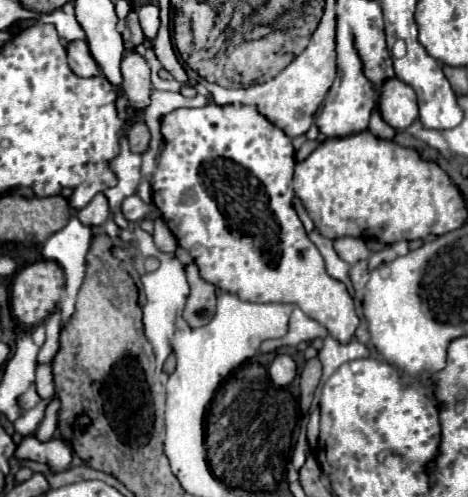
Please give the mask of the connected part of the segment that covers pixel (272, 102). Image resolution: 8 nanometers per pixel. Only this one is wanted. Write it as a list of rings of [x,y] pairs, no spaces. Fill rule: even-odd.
[[[325,7],[325,13],[323,13],[315,33],[311,35],[307,49],[295,61],[291,61],[277,77],[273,77],[265,83],[257,83],[257,85],[241,87],[241,89],[225,89],[215,83],[207,83],[207,89],[213,95],[213,101],[217,105],[241,103],[241,105],[257,107],[263,117],[267,117],[273,125],[283,129],[283,133],[287,137],[293,139],[297,135],[307,133],[309,125],[313,123],[311,117],[321,107],[325,93],[329,91],[329,87],[333,83],[335,71],[337,71],[337,67],[335,67],[335,7]],[[295,113],[301,113],[301,119]]]

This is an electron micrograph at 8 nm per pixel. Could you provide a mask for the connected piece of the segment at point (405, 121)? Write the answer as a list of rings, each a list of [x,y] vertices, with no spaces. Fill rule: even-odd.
[[[389,79],[379,89],[379,111],[391,127],[403,131],[419,117],[417,97],[409,85],[399,79]]]

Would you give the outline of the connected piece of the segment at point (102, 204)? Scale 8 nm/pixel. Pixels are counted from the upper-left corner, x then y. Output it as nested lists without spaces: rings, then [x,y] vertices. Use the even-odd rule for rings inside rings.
[[[97,193],[81,211],[77,211],[77,219],[83,225],[101,225],[109,217],[109,203],[103,193]]]

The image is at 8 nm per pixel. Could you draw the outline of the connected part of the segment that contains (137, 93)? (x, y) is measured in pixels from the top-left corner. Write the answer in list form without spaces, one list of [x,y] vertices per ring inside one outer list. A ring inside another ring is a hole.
[[[127,51],[121,61],[121,75],[123,75],[123,93],[129,99],[129,107],[139,111],[149,105],[149,95],[153,91],[151,79],[149,79],[149,65],[147,61],[135,53]]]

